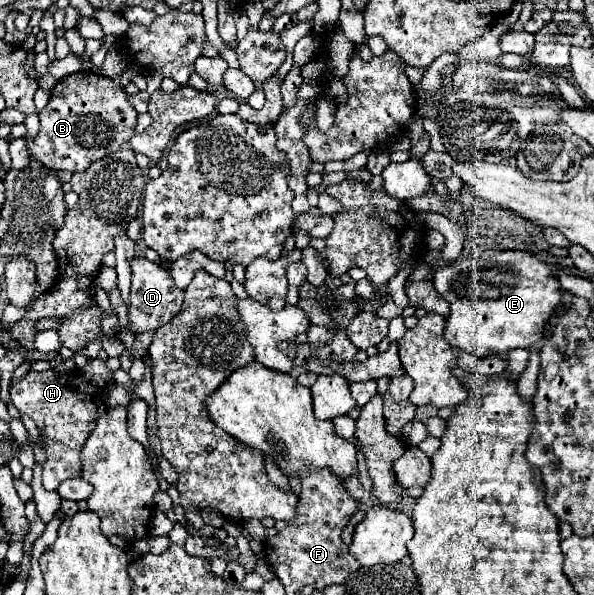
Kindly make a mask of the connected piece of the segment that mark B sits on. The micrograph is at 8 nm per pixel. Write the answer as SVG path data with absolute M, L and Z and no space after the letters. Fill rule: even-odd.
M79 71L65 77L51 89L49 103L37 113L41 129L35 141L27 139L29 153L55 171L83 171L103 155L125 147L135 135L137 111L113 79L93 71Z

